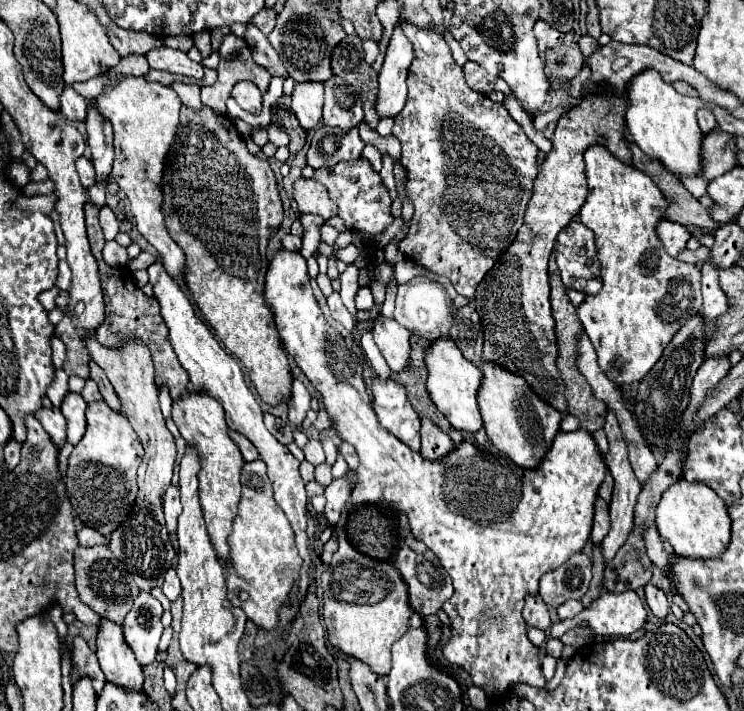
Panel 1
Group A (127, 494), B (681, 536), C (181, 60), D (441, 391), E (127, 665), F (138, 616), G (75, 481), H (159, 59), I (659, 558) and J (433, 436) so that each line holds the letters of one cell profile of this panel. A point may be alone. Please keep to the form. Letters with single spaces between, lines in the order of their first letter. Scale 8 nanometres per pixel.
A G
B
C H
D
E
F
I
J

